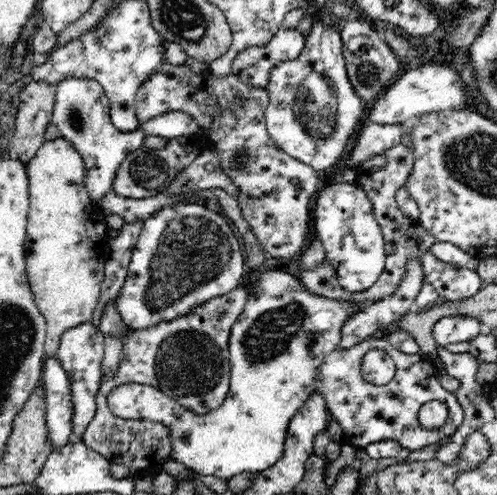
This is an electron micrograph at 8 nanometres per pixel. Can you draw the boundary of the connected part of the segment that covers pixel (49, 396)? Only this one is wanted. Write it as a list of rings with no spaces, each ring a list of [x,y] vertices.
[[[57,357],[46,358],[42,370],[46,403],[46,429],[55,448],[71,442],[74,408],[70,396],[70,381]]]

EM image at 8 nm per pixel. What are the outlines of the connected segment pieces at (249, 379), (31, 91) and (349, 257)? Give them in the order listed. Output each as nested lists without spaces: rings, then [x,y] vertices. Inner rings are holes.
[[[281,270],[266,271],[260,274],[259,278],[254,280],[254,288],[249,293],[249,298],[246,301],[244,310],[238,317],[238,320],[232,325],[230,338],[229,338],[229,364],[231,365],[231,380],[228,396],[224,399],[224,402],[215,408],[214,411],[208,412],[206,415],[199,416],[194,415],[188,408],[184,408],[178,401],[164,392],[161,392],[158,388],[142,384],[124,384],[124,386],[114,388],[112,392],[107,396],[107,405],[110,411],[117,418],[125,420],[146,420],[154,423],[164,424],[170,429],[170,443],[172,443],[172,452],[170,452],[171,458],[183,465],[186,465],[189,469],[192,469],[199,475],[208,476],[213,474],[214,476],[229,479],[232,476],[240,472],[262,472],[263,470],[269,469],[273,464],[278,462],[278,459],[283,455],[284,449],[283,444],[285,442],[285,434],[288,432],[288,424],[290,420],[296,415],[296,412],[300,411],[300,408],[304,406],[306,399],[308,399],[314,392],[316,392],[316,378],[318,378],[318,369],[322,366],[326,358],[326,354],[338,350],[338,341],[340,340],[340,331],[343,324],[350,320],[357,312],[360,307],[366,307],[372,304],[372,301],[362,303],[362,306],[354,306],[350,304],[350,301],[332,300],[317,294],[308,292],[302,286],[302,283],[290,273],[286,273]]]
[[[30,80],[20,91],[11,152],[24,165],[47,140],[44,128],[50,123],[55,105],[55,85]]]
[[[335,176],[329,177],[312,207],[317,238],[325,249],[325,258],[334,265],[342,288],[348,293],[370,288],[384,272],[386,253],[385,240],[365,189]]]

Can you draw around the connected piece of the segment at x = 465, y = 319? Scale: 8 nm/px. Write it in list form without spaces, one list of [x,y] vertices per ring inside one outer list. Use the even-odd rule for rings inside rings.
[[[446,316],[434,324],[432,334],[437,344],[466,342],[476,338],[480,332],[480,321],[471,316]]]

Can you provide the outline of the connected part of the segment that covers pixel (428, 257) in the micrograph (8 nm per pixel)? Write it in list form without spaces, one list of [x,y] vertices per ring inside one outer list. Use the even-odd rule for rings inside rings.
[[[428,248],[420,258],[425,282],[432,285],[441,301],[456,301],[474,296],[480,290],[481,276],[468,268],[458,268],[438,260]]]

